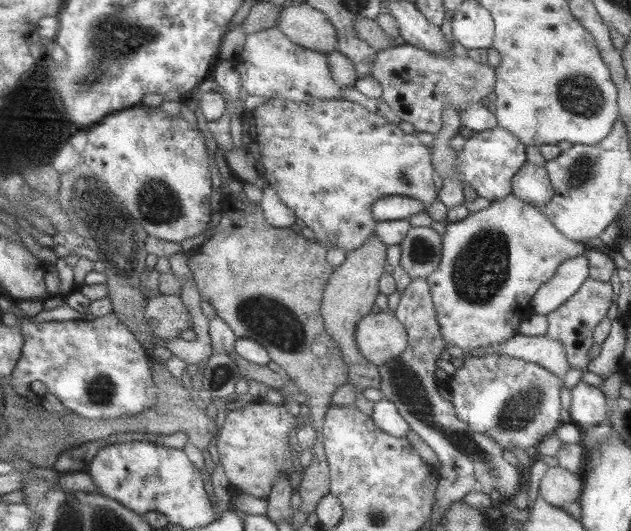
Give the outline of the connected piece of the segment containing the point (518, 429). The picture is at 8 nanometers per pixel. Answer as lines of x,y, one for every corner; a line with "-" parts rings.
498,353
464,358
457,363
447,385
455,417
473,431
488,435
502,449
527,448
537,445
544,437
555,433
561,424
559,387
563,379
536,363

